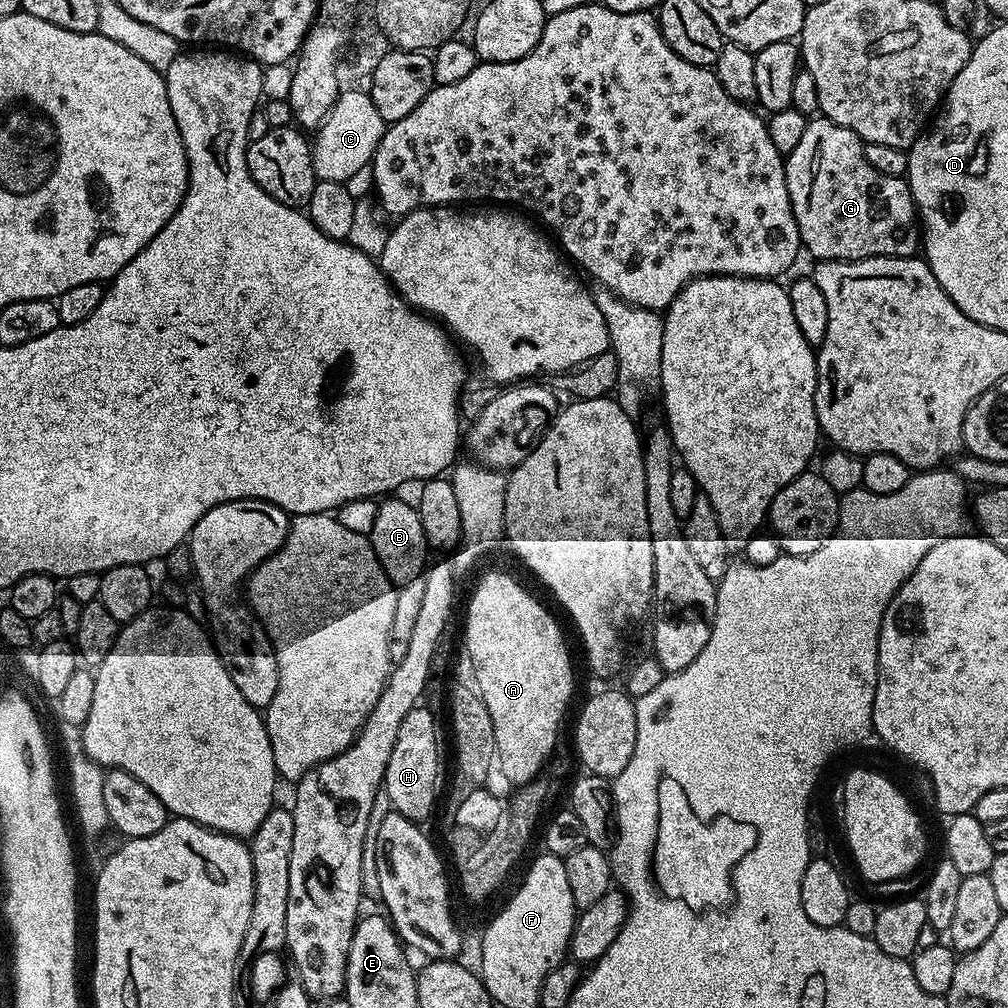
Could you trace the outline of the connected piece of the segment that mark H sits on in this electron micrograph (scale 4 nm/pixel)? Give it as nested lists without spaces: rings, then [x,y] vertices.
[[[417,706],[402,718],[402,726],[398,726],[398,738],[394,738],[394,750],[390,750],[390,762],[386,762],[384,771],[383,795],[388,795],[388,800],[393,809],[401,812],[406,818],[417,822],[424,819],[432,812],[436,804],[436,795],[440,792],[440,728],[436,725],[436,716],[425,706]]]

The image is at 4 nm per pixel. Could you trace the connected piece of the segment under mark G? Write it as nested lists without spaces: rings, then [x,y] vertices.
[[[827,118],[808,120],[806,134],[784,162],[786,190],[790,194],[790,206],[794,222],[798,226],[800,243],[805,253],[821,260],[865,260],[875,256],[917,255],[922,244],[922,232],[918,227],[918,213],[912,191],[904,176],[878,174],[870,162],[866,162],[865,141],[854,130]]]

